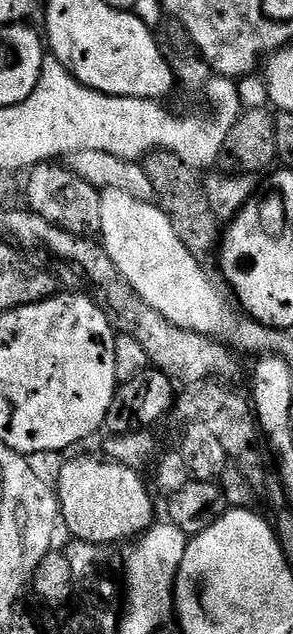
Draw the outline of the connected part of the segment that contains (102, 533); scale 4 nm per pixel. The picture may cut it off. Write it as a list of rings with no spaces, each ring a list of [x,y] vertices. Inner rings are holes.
[[[97,455],[97,457],[76,457],[76,458],[73,459],[73,461],[66,462],[65,465],[62,466],[61,469],[60,469],[60,485],[58,484],[58,500],[60,502],[60,515],[61,515],[61,518],[62,518],[63,528],[64,528],[64,525],[65,525],[65,527],[68,528],[70,532],[73,533],[71,536],[73,538],[75,538],[75,540],[84,541],[88,545],[95,545],[97,547],[105,547],[104,545],[112,545],[112,544],[115,543],[115,541],[124,541],[124,540],[127,539],[127,537],[132,537],[131,539],[136,539],[136,538],[139,538],[141,535],[147,533],[148,530],[151,529],[153,524],[154,524],[154,518],[152,518],[152,497],[153,497],[153,494],[150,492],[150,489],[149,489],[150,494],[148,494],[148,489],[147,489],[146,486],[144,486],[144,481],[140,477],[143,477],[143,476],[141,476],[141,474],[139,472],[137,472],[137,470],[131,469],[130,467],[126,467],[125,465],[119,465],[117,463],[117,461],[107,460],[103,456],[100,456],[100,455]]]

